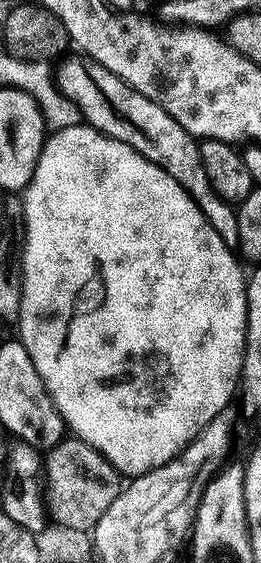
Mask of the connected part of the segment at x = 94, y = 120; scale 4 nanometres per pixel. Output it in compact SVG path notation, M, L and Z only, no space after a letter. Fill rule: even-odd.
M83 53L75 54L69 59L64 57L59 60L60 68L55 68L54 78L57 89L80 111L83 122L111 139L130 145L130 149L142 153L142 157L170 173L170 177L174 177L174 181L178 181L178 185L182 185L182 189L186 189L188 196L200 206L210 225L214 225L218 237L222 237L228 247L235 248L238 244L236 212L233 204L222 201L222 197L214 193L210 177L206 177L206 169L202 165L196 136L182 129L182 125L178 125L178 121L162 109L162 105L133 91L129 83L122 81L122 77L110 73L110 69L98 65L98 61L89 59Z

